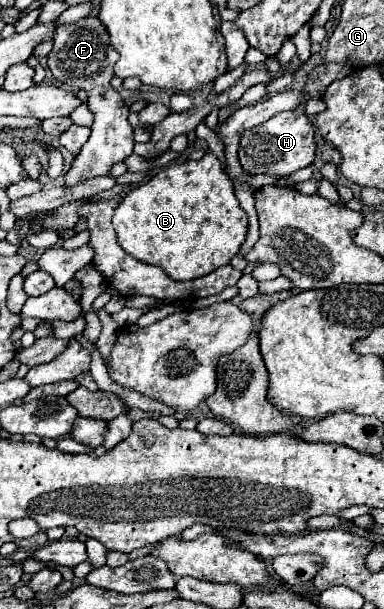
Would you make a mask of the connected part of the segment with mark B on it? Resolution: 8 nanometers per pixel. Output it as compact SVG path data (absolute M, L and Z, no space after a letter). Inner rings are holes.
M208 150L202 160L172 164L146 184L130 190L114 210L112 226L122 250L136 260L162 268L172 280L194 280L214 272L224 264L230 264L246 238L248 216L234 196L234 186L222 168L222 162L214 152Z

